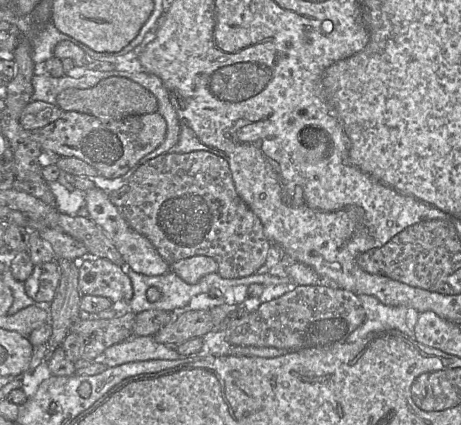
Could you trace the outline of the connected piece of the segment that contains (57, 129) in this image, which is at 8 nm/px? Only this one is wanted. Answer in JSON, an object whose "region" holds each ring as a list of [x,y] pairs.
{"region":[[[63,111],[60,118],[32,133],[42,151],[60,157],[79,158],[92,165],[99,176],[115,179],[155,150],[164,141],[166,132],[166,120],[157,111],[111,122],[102,122],[93,115],[81,112]]]}

